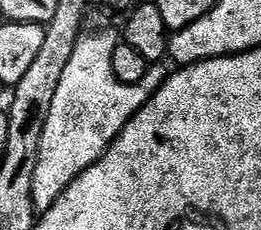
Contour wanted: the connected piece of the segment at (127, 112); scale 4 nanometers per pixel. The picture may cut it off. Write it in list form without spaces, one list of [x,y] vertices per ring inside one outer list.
[[[111,30],[89,34],[80,37],[73,56],[69,56],[69,64],[53,96],[53,105],[49,107],[45,132],[41,132],[39,163],[37,172],[33,172],[33,204],[39,212],[53,208],[65,188],[69,188],[87,168],[97,164],[125,124],[129,124],[131,117],[159,91],[169,73],[166,65],[155,64],[148,69],[145,80],[121,84],[117,76],[113,76],[111,63],[113,48],[117,45],[116,31],[115,34]]]

